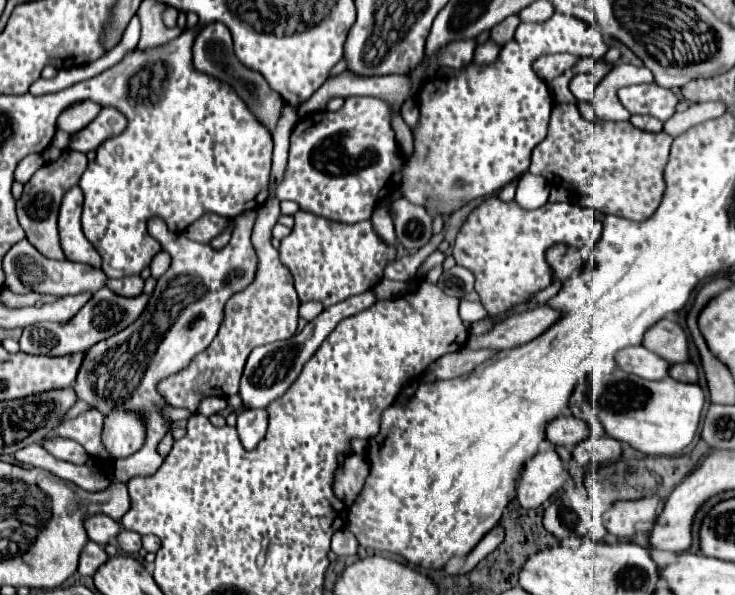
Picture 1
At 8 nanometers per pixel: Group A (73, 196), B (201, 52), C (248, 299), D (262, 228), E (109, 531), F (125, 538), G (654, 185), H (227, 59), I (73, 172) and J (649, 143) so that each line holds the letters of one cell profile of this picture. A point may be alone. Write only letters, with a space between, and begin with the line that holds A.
A
B H
C D
E
F
G J
I

